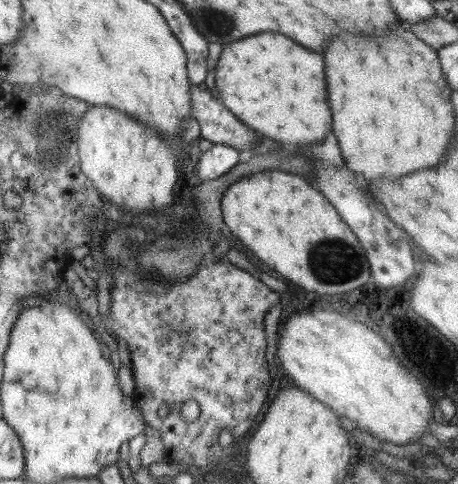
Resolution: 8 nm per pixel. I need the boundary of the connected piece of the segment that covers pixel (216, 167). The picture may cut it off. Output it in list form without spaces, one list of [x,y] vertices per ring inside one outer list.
[[[212,145],[198,157],[194,173],[200,182],[214,180],[228,172],[238,160],[244,157],[234,148]]]

